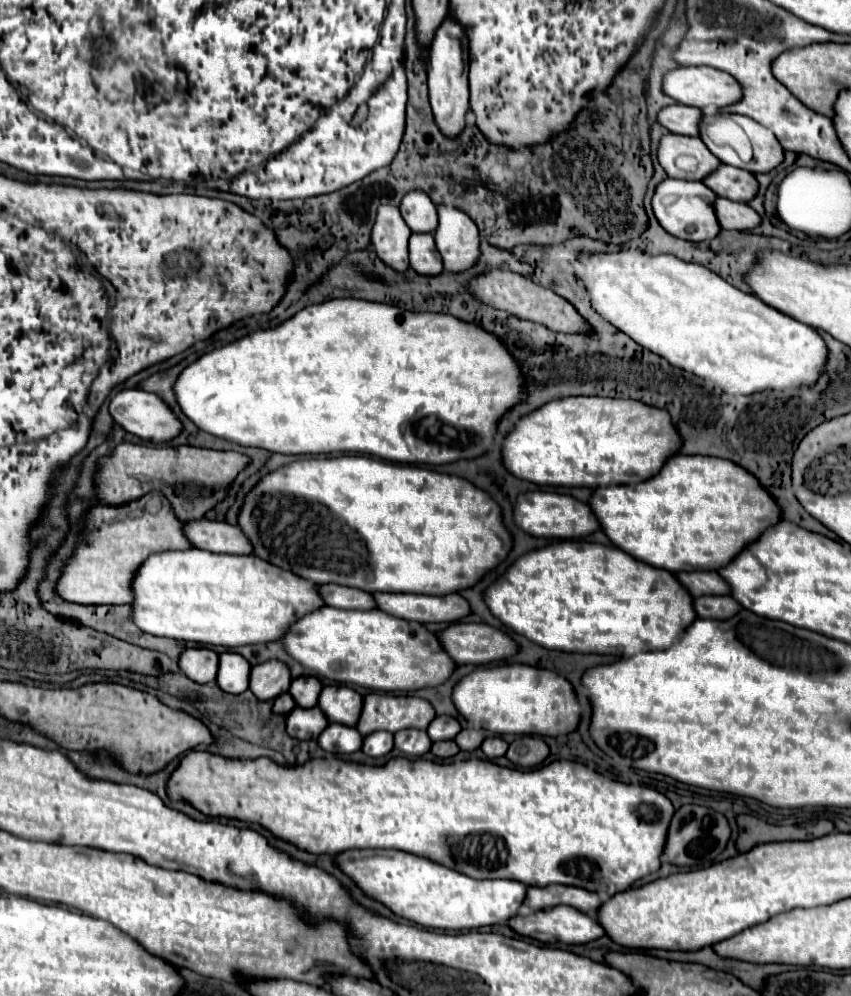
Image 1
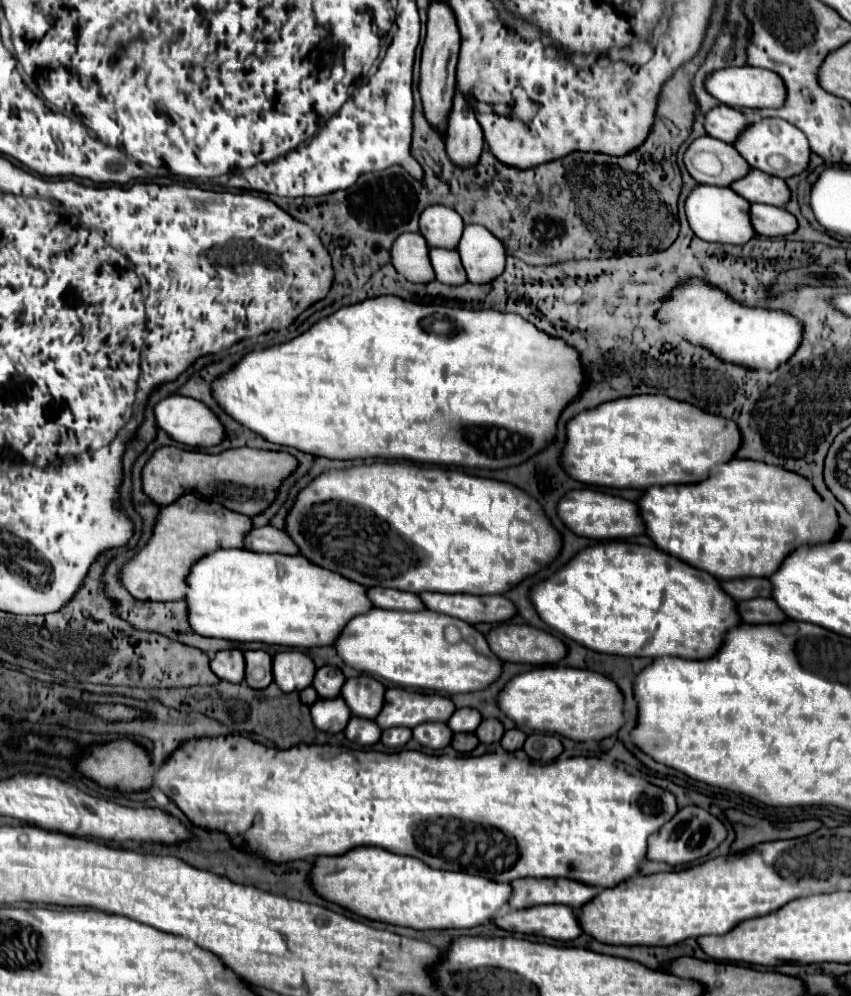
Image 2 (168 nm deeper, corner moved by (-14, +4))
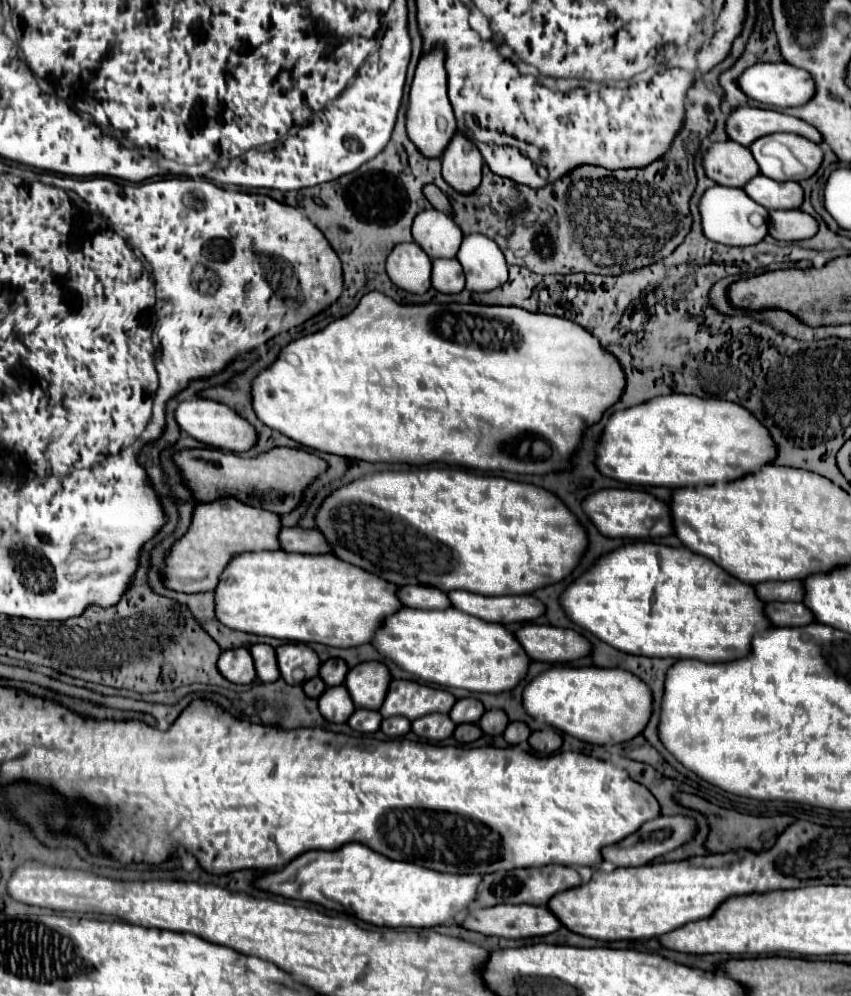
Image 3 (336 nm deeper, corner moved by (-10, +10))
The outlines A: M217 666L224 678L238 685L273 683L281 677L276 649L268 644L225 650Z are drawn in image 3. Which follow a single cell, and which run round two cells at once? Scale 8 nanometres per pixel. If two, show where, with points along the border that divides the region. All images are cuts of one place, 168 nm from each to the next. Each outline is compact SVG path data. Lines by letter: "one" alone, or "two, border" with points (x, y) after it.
A: two, border (249, 649), (254, 665), (257, 681)

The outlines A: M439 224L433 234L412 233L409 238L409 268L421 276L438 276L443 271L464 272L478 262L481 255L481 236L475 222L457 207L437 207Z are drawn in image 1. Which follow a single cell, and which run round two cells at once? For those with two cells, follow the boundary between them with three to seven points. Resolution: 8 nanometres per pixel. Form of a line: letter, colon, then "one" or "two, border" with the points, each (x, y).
A: two, border (433, 235), (435, 246), (445, 270)

